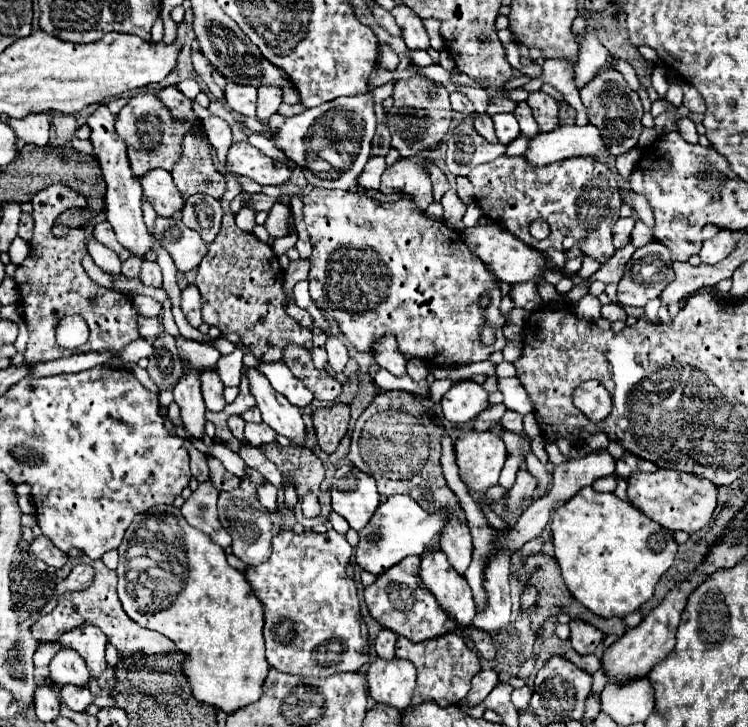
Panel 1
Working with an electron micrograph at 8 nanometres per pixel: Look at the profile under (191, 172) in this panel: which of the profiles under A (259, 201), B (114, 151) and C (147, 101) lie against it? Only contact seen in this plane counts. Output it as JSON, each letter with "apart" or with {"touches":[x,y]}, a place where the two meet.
{"A":"apart","B":"apart","C":{"touches":[181,149]}}

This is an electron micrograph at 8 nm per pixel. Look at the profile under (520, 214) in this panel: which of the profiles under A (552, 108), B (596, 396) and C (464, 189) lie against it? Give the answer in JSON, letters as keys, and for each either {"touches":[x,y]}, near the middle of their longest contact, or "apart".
{"A":"apart","B":"apart","C":{"touches":[472,187]}}

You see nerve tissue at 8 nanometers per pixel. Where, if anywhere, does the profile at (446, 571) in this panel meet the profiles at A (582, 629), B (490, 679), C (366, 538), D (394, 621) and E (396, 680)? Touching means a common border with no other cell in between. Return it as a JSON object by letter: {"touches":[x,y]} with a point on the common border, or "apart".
{"A":"apart","B":"apart","C":{"touches":[426,550]},"D":{"touches":[436,598]},"E":"apart"}

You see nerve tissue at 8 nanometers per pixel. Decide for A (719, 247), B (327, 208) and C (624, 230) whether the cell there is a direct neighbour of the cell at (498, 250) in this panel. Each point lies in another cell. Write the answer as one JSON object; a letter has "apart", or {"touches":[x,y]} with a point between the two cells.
{"A":"apart","B":{"touches":[473,253]},"C":"apart"}

